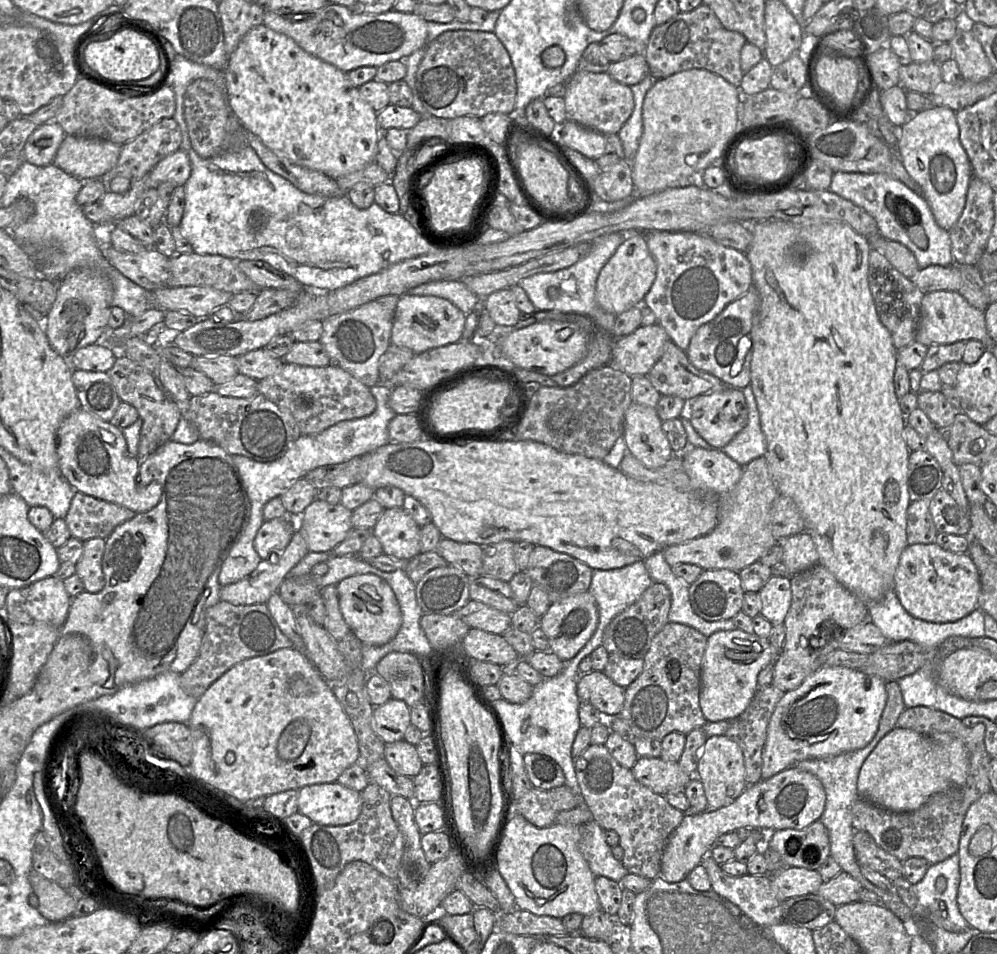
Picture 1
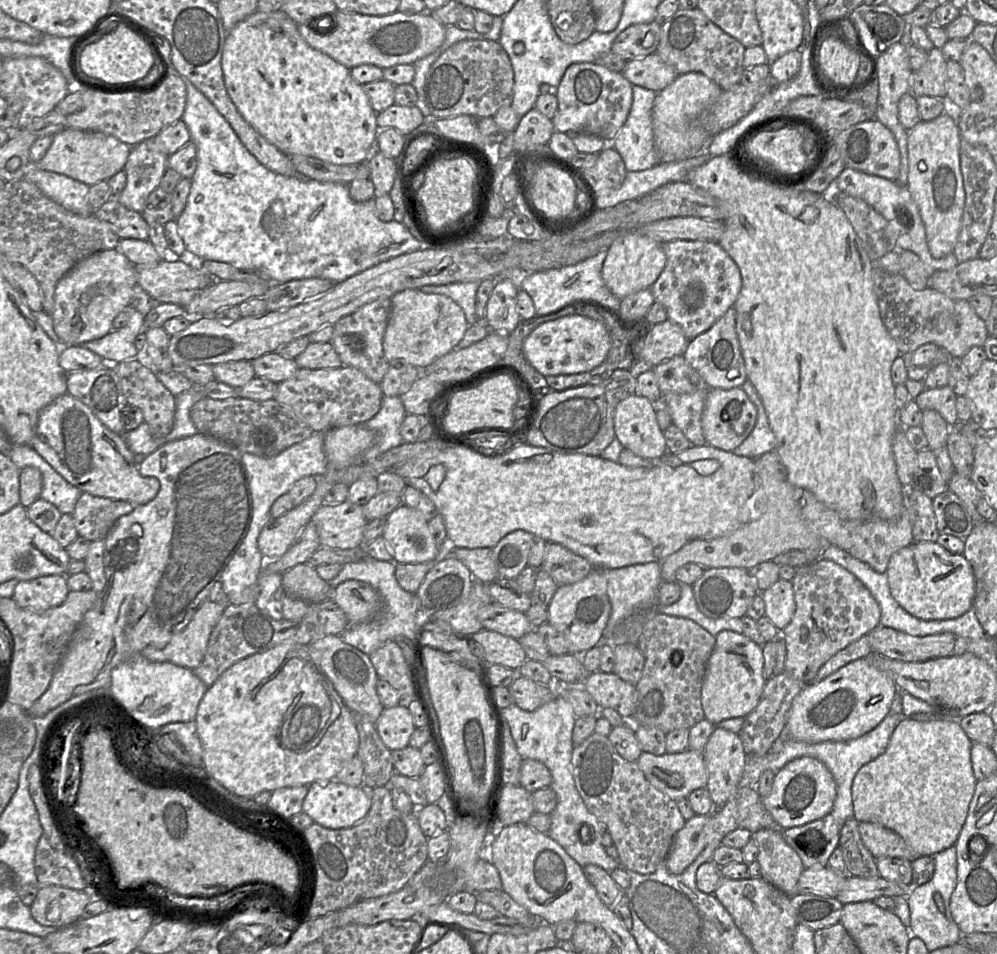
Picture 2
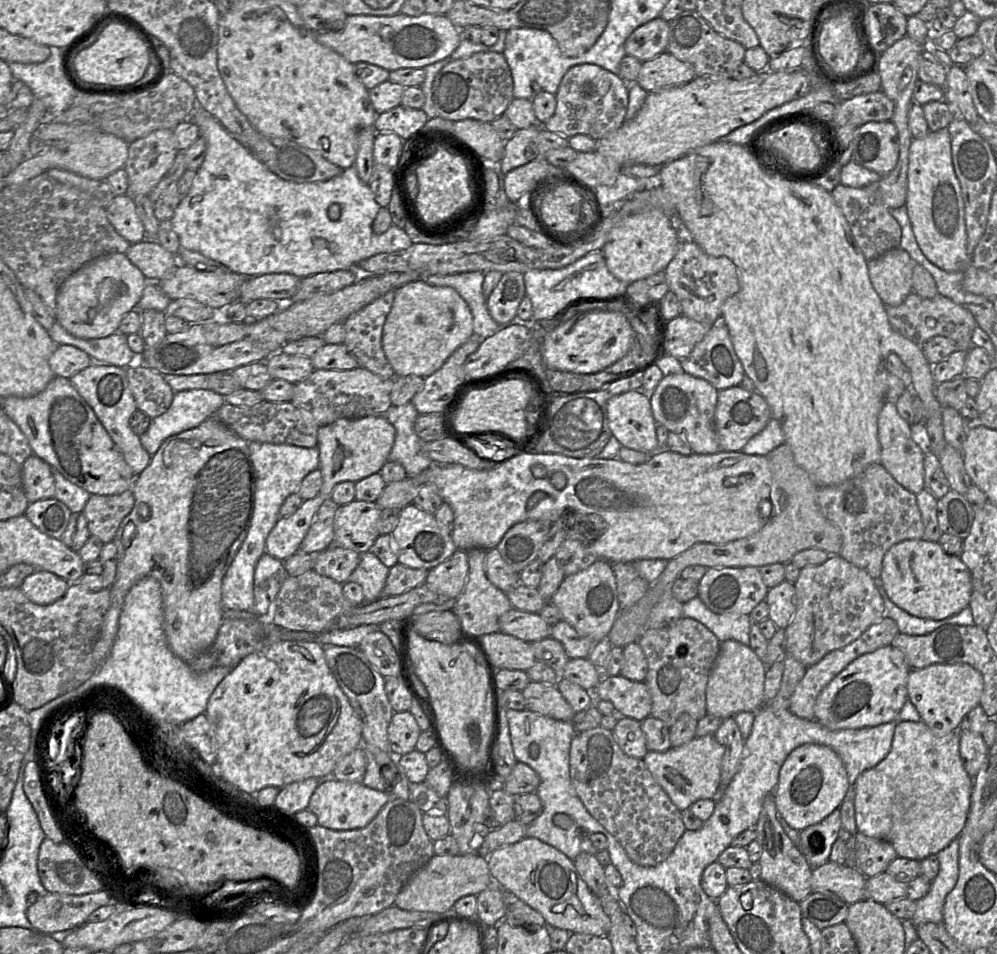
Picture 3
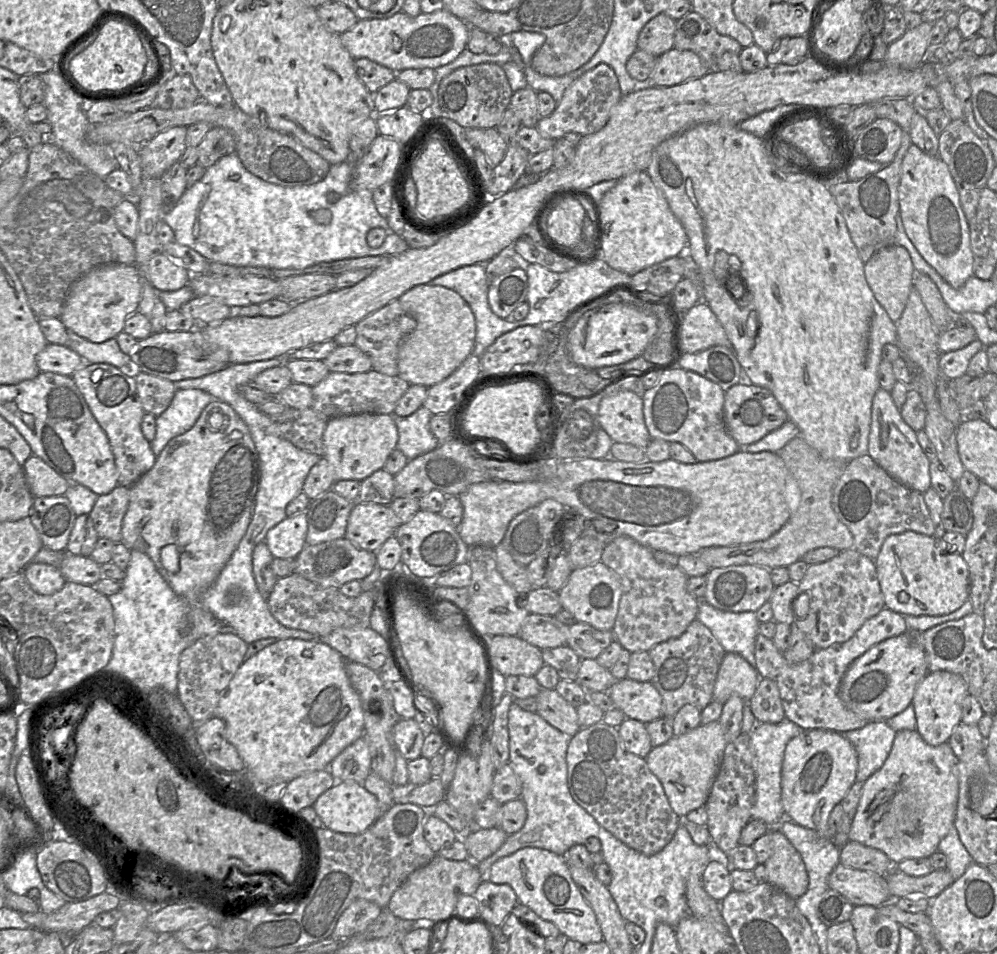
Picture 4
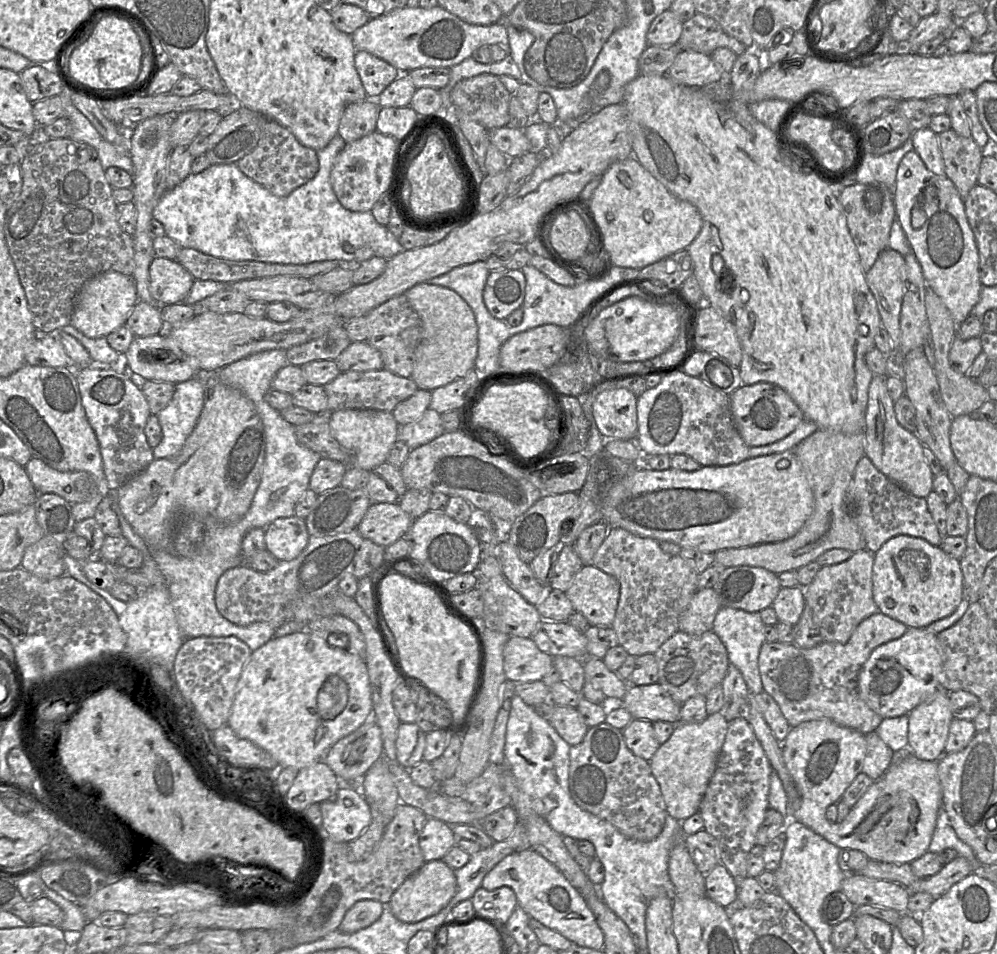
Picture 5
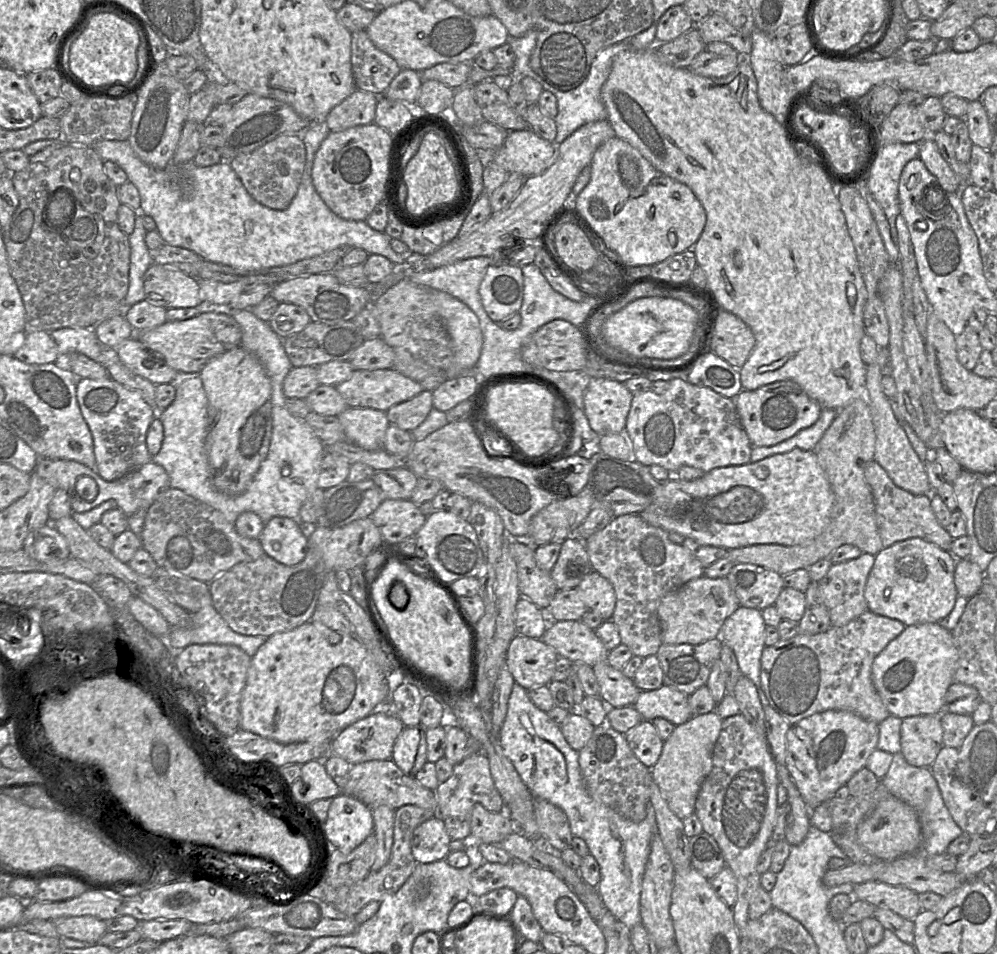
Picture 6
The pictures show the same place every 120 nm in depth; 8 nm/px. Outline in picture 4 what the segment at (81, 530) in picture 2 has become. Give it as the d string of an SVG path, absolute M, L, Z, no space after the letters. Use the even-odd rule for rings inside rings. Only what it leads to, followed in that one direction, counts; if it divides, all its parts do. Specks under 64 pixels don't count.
M118 485L110 493L97 497L89 516L99 538L121 542L122 522L128 505L129 487Z

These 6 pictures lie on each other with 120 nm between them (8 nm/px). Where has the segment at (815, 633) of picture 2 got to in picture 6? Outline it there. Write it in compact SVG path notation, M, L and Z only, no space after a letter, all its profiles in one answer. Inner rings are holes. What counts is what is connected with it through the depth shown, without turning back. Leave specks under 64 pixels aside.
M862 553L853 560L832 564L827 574L817 581L821 598L829 611L831 626L845 626L868 611L864 591L874 562L875 555Z

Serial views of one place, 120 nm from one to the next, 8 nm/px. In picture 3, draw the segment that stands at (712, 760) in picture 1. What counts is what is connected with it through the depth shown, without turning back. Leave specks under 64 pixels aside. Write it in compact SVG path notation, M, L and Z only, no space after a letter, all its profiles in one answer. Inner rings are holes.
M734 717L722 719L714 736L724 748L720 785L727 787L739 769L745 739L743 739Z

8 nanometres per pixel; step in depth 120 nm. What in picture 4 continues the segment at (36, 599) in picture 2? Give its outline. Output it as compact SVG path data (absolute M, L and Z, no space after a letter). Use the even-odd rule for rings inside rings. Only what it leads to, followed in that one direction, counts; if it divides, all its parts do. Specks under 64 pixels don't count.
M30 562L23 573L32 589L42 595L51 595L61 590L67 581L59 566Z

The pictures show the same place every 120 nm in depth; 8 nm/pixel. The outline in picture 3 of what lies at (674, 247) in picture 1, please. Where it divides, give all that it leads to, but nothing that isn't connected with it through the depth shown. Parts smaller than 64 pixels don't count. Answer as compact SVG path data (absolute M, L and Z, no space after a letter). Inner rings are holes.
M691 239L680 241L675 257L664 270L669 290L681 304L681 315L707 326L721 322L724 301L739 291L738 269L727 257L707 255Z

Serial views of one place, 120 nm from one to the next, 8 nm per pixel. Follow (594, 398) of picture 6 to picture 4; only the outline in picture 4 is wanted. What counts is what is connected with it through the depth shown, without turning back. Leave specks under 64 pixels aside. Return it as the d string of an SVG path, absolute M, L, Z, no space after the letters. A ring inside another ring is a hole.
M632 391L604 397L599 404L598 421L613 442L645 449L651 440L645 425L642 396Z

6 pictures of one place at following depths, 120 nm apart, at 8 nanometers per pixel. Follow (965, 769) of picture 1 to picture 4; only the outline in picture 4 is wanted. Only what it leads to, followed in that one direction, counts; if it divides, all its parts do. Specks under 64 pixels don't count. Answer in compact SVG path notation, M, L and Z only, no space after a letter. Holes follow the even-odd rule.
M917 730L896 732L886 762L863 784L849 841L884 852L893 864L904 859L929 858L954 827L959 796L958 761L948 741L931 746Z

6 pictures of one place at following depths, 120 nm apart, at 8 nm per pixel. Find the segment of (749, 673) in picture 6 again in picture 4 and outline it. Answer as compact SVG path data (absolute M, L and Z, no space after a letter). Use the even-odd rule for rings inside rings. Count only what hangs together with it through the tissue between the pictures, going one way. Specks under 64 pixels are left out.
M699 602L698 620L710 629L726 652L737 653L756 667L755 642L760 622L755 612L730 612Z

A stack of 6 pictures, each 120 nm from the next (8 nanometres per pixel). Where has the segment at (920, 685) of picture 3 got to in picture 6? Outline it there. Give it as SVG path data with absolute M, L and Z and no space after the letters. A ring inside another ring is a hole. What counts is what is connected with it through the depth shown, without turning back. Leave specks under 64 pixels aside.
M941 713L906 717L901 725L901 753L908 764L930 767L944 747Z

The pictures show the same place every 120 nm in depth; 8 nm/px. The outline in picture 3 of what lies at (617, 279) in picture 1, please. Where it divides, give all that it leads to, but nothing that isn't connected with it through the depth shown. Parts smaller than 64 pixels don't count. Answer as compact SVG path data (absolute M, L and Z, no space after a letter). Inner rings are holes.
M656 209L631 215L618 222L610 231L602 248L609 272L624 284L664 271L679 248L678 221Z

